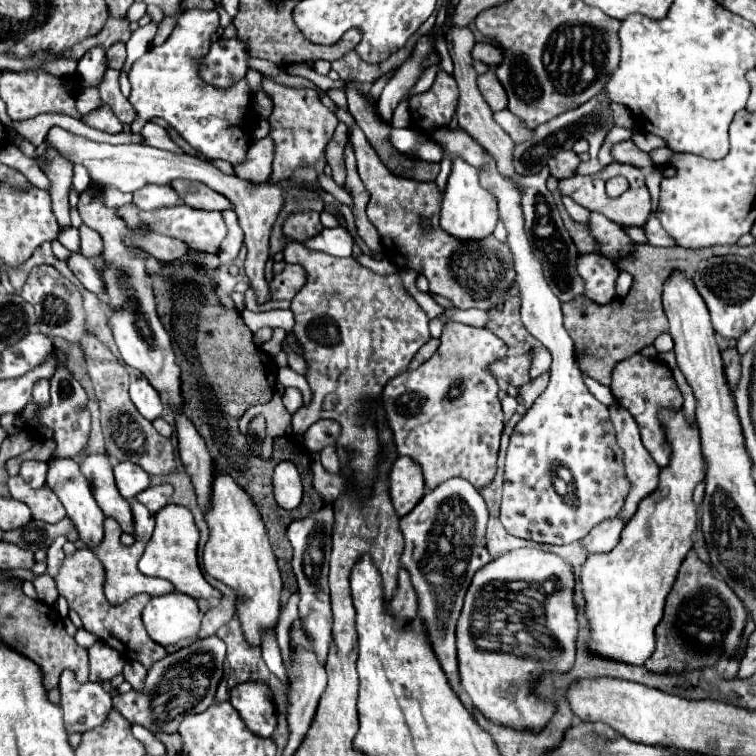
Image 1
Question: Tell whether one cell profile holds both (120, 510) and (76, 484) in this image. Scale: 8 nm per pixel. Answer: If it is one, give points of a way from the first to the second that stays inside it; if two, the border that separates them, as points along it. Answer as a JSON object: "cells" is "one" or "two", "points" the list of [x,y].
{"cells":"two","points":[[79,460],[81,472],[90,482],[93,496],[106,517]]}

